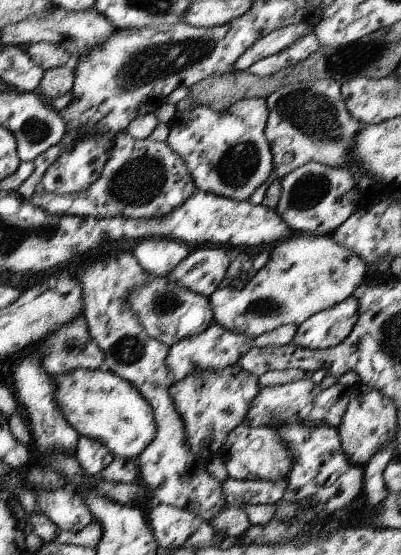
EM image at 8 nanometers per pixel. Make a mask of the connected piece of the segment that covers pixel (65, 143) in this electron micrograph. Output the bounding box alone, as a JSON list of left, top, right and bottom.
[18,129,198,219]

